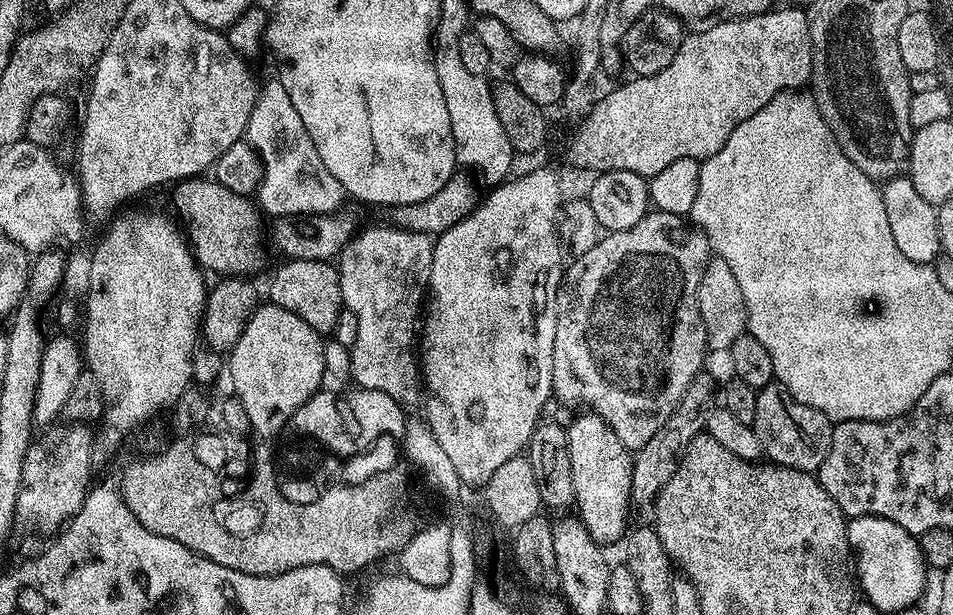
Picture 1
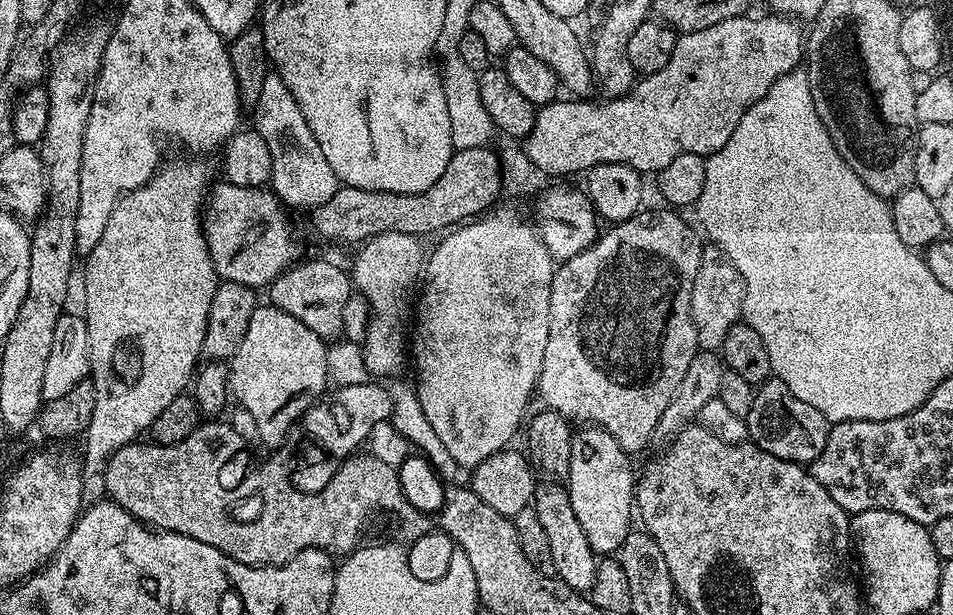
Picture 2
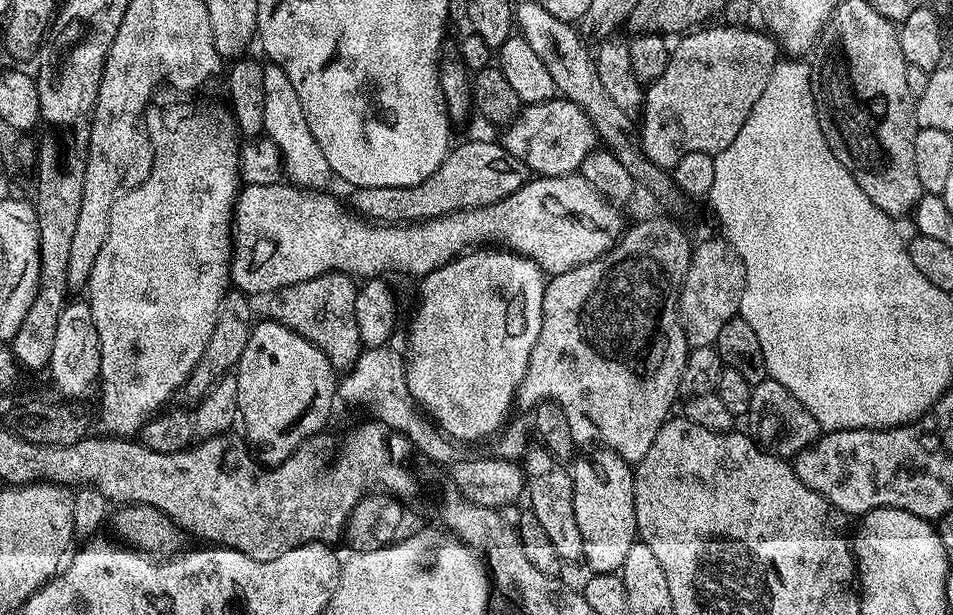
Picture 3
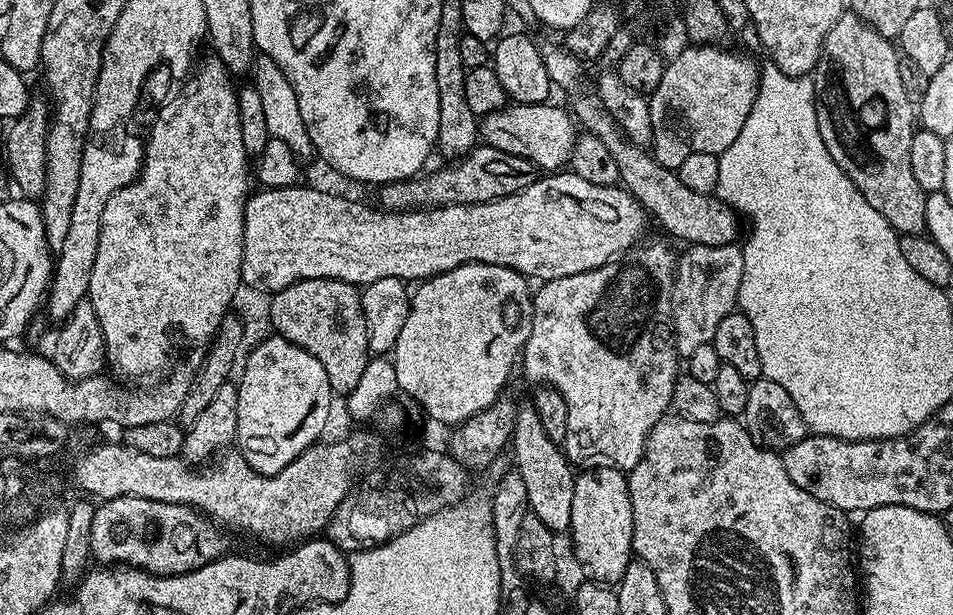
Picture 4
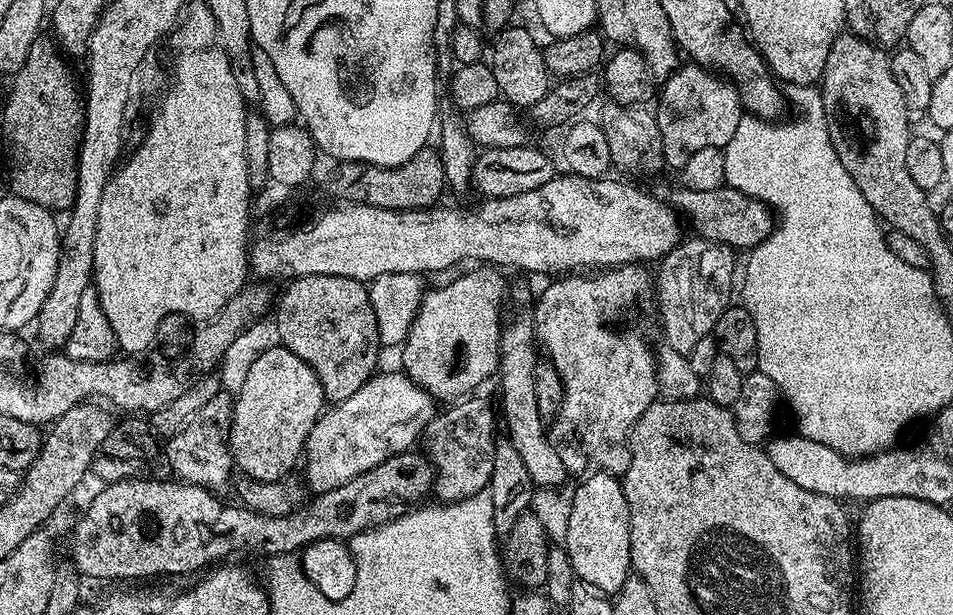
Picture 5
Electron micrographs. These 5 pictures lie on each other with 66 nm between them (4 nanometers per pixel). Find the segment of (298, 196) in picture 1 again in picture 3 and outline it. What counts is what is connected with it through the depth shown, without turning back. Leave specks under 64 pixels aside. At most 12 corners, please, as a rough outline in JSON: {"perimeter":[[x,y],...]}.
{"perimeter":[[264,64],[263,135],[287,183],[327,189],[332,171],[302,102],[278,65]]}

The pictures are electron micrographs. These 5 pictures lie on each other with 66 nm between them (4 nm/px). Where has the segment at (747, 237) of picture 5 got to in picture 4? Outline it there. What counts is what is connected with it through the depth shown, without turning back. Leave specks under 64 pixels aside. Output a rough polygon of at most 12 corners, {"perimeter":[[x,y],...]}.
{"perimeter":[[595,91],[570,112],[619,183],[688,246],[741,239],[736,209],[630,142]]}

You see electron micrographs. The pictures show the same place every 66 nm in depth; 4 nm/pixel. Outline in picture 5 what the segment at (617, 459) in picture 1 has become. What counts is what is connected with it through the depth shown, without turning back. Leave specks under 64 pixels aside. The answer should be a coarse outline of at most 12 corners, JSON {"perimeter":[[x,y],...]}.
{"perimeter":[[593,471],[571,493],[563,549],[609,594],[632,572],[623,483]]}

